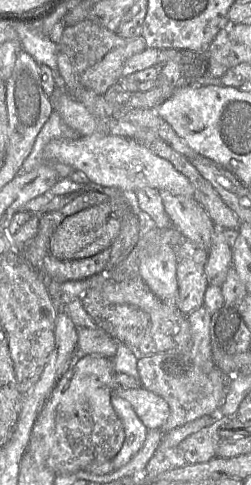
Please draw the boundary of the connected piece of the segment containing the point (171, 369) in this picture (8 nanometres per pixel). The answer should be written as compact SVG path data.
M204 305L188 314L191 331L188 348L172 349L138 359L137 369L142 387L159 395L169 404L170 415L160 429L163 433L202 416L219 412L225 401L227 385L213 385L202 371L203 364L213 360L210 339L211 316Z

